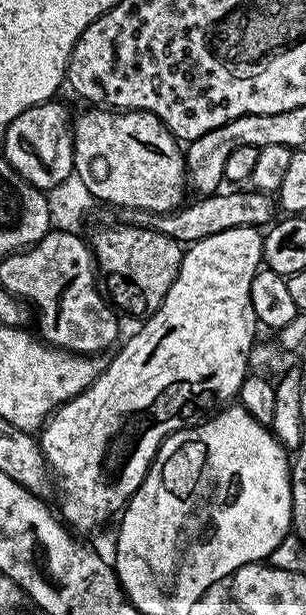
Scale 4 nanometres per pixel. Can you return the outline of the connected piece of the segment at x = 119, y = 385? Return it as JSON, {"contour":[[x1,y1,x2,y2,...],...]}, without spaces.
{"contour":[[234,228,233,230,221,230,221,234,201,238,196,244,190,245,184,251,177,278,173,282,173,286,169,286,169,294,165,294,158,310,152,316,146,317,140,323,143,325,127,341,125,341,126,339,122,341,122,344,124,343,123,349,112,360,108,359,106,361,101,375,85,391,74,396,69,402,65,402,60,408,56,408,47,417,46,424,43,425,37,436,39,449,43,451,43,458,47,462,50,475,54,479,55,476,59,479,59,492,63,495,59,500,60,506,63,507,63,512,61,511,62,519,76,533,84,534,83,532,89,531,90,528,105,523,107,516,113,515,112,517,114,517,126,505,131,495,141,486,141,482,151,465,151,460,157,454,164,438,177,430,190,428,192,424,198,424,200,420,204,419,205,414,214,413,217,408,215,399,223,400,219,402,231,402,238,397,241,382,249,374,251,349,257,343,257,337,255,337,257,321,253,310,253,302,251,301,251,287,253,286,255,273,259,271,263,264,263,238,264,233,259,228]]}

